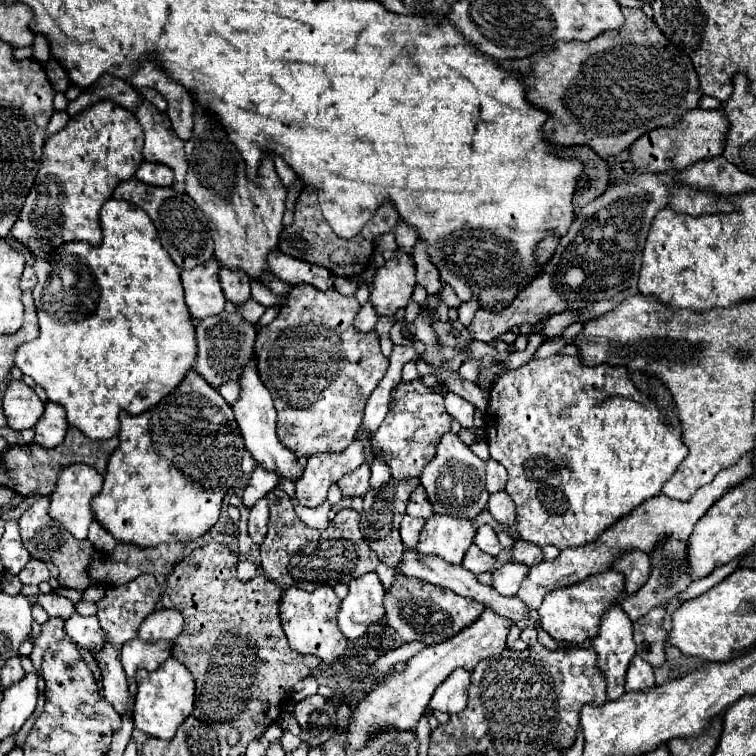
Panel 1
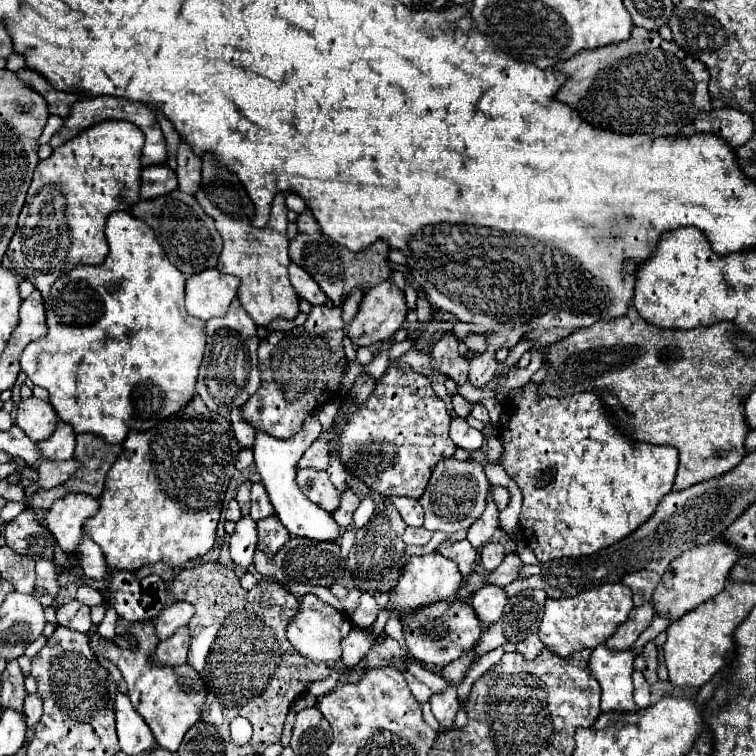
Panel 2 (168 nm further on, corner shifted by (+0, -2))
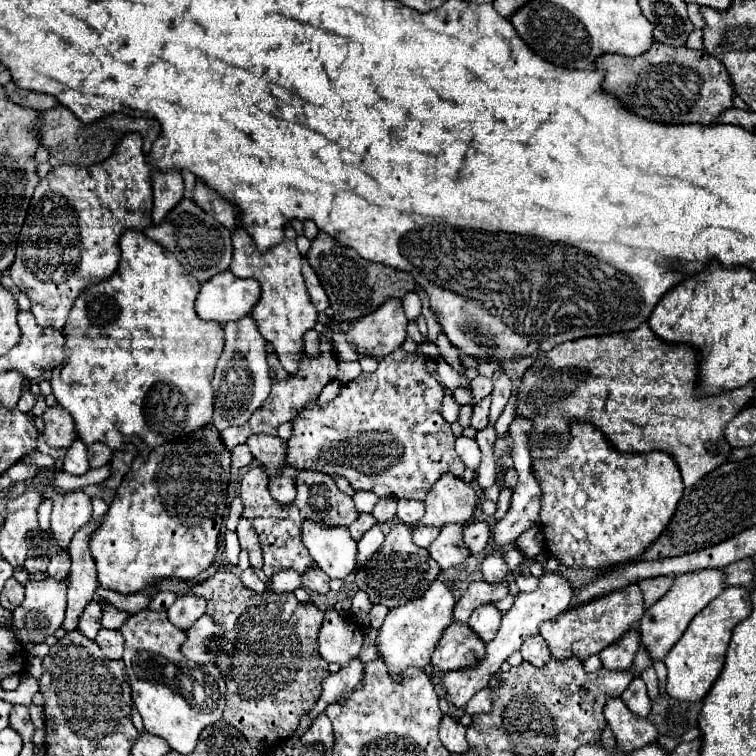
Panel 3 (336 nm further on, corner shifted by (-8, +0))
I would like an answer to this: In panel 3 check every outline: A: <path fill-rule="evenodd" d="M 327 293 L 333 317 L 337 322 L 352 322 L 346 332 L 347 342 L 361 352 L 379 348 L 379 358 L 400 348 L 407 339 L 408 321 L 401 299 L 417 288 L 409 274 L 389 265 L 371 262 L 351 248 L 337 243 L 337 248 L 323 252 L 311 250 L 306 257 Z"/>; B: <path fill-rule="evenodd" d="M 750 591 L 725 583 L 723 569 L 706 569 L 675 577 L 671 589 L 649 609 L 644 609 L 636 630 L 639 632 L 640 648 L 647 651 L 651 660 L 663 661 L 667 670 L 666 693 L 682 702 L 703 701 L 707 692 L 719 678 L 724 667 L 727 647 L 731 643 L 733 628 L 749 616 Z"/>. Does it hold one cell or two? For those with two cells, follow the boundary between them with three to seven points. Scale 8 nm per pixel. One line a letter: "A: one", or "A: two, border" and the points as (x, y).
A: two, border (400, 300), (398, 298), (388, 298), (372, 312), (362, 315), (352, 322)
B: two, border (726, 587), (690, 620), (663, 660)

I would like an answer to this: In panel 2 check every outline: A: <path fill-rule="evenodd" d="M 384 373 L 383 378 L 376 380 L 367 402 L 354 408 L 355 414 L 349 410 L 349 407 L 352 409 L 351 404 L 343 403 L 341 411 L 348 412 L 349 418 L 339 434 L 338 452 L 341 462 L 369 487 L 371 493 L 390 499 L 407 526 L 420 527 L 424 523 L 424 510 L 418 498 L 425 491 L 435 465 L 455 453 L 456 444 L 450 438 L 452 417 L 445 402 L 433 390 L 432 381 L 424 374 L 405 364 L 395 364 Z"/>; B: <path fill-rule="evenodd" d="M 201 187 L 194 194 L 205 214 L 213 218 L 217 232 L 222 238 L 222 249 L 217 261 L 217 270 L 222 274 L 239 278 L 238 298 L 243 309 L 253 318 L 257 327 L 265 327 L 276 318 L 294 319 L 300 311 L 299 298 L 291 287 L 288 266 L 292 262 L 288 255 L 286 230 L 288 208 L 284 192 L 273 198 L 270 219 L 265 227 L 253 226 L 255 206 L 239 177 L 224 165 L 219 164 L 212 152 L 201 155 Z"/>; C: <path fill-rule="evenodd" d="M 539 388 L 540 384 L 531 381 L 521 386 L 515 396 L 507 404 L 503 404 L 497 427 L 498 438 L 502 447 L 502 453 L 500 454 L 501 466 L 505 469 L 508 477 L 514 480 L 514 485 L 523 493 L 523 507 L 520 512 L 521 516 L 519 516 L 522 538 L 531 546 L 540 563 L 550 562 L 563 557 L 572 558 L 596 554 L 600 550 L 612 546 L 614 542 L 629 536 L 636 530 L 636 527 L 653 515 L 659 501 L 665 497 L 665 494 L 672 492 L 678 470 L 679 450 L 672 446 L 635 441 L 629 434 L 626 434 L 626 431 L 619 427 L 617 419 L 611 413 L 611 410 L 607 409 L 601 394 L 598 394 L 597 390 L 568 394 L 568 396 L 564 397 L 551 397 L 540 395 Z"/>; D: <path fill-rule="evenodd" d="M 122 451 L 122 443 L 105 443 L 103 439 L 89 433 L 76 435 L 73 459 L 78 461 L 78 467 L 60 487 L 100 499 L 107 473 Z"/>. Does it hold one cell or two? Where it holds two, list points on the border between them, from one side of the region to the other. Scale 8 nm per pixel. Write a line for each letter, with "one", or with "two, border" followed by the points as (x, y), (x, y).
A: two, border (389, 498), (391, 496), (409, 496), (417, 499)
B: one
C: one
D: one

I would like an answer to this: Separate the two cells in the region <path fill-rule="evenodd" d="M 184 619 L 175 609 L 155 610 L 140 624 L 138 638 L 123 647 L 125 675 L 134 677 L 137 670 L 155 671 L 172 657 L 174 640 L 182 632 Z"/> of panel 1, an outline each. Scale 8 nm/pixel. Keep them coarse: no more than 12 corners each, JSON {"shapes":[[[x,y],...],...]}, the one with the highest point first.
{"shapes":[[[175,609],[155,610],[140,624],[146,641],[174,641],[184,619]],[[133,638],[123,647],[125,675],[155,671],[175,642]]]}

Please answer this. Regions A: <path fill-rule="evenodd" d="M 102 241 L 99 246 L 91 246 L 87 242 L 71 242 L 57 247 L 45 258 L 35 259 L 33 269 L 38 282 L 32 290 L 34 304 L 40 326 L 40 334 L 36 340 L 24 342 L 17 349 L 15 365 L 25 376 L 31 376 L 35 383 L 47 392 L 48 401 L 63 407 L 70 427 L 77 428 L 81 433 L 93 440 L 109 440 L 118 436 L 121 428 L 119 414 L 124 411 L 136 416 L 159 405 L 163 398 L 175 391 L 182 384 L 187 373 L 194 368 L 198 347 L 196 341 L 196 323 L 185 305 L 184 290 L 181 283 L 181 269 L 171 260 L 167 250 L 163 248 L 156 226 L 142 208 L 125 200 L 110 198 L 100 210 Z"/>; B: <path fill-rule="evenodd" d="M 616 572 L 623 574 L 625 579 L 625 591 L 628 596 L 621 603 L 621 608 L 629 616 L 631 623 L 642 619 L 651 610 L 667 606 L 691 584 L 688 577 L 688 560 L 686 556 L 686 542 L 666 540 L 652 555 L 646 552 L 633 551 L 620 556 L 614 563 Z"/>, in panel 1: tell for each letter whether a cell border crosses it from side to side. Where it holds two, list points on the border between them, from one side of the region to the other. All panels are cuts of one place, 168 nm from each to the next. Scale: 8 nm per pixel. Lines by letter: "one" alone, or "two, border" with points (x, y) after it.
A: one
B: two, border (650, 555), (650, 574), (639, 589), (628, 595)

